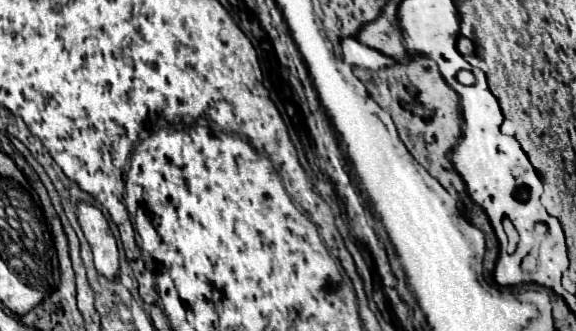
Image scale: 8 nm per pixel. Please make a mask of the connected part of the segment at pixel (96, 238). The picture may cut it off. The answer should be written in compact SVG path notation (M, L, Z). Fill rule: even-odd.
M79 201L77 219L93 249L97 271L107 279L115 279L115 275L119 273L119 251L103 213L95 205L87 201Z

